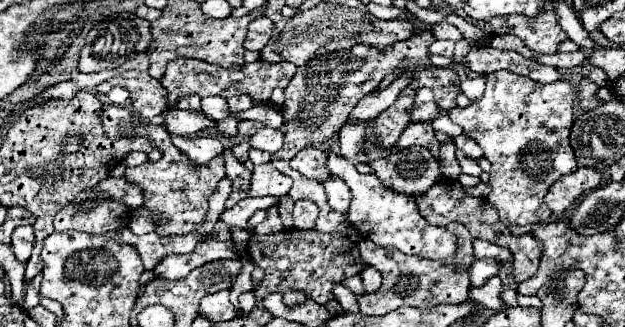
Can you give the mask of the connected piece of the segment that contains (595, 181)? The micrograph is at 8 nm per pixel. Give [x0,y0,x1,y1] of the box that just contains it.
[545,167,601,213]

